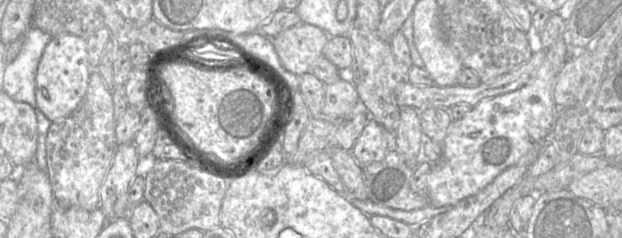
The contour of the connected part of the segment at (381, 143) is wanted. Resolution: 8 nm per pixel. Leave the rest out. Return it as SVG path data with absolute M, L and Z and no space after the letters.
M369 118L351 153L361 166L366 166L383 160L391 148L392 134L374 119Z

